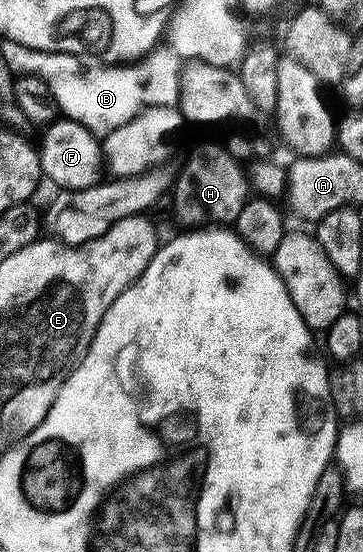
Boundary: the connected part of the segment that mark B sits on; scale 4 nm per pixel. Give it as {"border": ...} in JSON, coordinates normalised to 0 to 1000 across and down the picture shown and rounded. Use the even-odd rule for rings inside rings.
{"border":[[[460,76],[421,85],[394,107],[350,118],[311,118],[292,100],[251,89],[215,89],[204,96],[209,132],[171,154],[182,187],[165,197],[185,214],[256,241],[295,241],[347,226],[386,207],[391,190],[463,194],[482,188],[479,168],[496,168],[496,132],[518,111],[518,96]]]}

